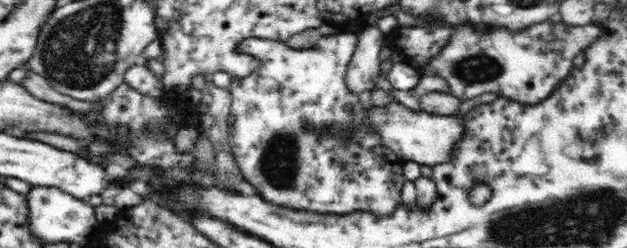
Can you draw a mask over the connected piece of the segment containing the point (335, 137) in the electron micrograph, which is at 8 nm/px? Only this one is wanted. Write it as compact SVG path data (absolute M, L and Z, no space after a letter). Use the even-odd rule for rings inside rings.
M339 31L333 36L322 36L322 38L307 50L295 50L283 42L265 40L261 38L247 38L243 44L238 46L238 50L257 57L261 61L261 66L249 76L239 79L235 78L229 85L228 91L231 95L231 110L228 118L229 127L229 145L232 153L236 158L237 166L244 176L244 180L249 182L256 190L256 194L263 200L271 202L279 206L289 207L295 210L304 210L312 213L337 213L345 214L353 211L366 210L375 216L385 216L391 214L396 209L396 206L401 203L402 188L404 187L406 178L404 177L403 167L405 160L399 158L395 152L383 146L381 136L379 134L370 134L365 130L365 116L367 109L359 104L359 95L349 91L345 77L348 72L348 65L351 62L351 57L355 52L357 45L357 34ZM339 126L346 126L353 130L353 136L346 140L339 130Z

